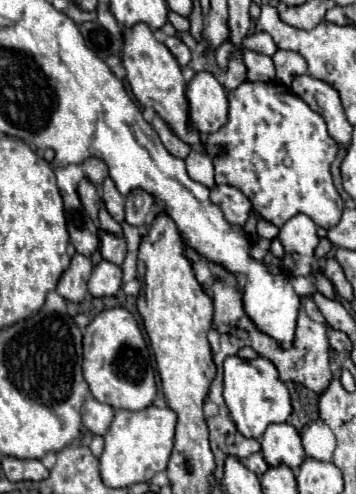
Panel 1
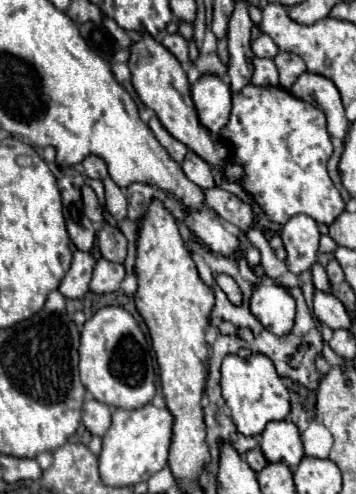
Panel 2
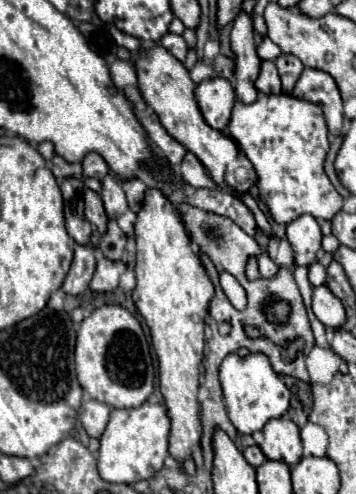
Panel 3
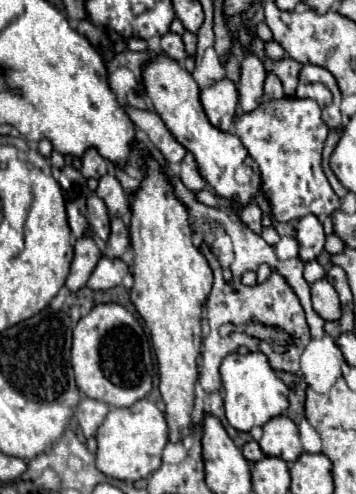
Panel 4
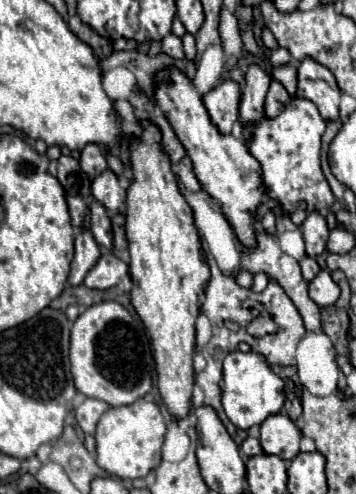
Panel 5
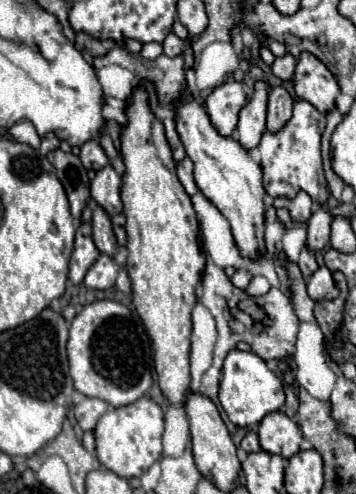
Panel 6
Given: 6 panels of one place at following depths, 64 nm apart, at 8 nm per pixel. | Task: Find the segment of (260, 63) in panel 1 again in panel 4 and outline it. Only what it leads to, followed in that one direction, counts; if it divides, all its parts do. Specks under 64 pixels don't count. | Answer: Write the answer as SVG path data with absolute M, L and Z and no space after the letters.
M268 72L268 74L266 74L264 94L266 94L266 96L284 96L282 82L280 82L280 78L278 78L274 72Z

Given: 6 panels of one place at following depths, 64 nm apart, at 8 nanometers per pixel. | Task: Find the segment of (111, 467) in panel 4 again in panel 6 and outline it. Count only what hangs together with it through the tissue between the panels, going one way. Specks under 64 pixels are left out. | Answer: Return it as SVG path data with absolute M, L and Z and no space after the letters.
M140 398L128 406L110 408L94 428L96 456L110 472L122 478L140 478L162 456L162 432L164 412L150 398Z

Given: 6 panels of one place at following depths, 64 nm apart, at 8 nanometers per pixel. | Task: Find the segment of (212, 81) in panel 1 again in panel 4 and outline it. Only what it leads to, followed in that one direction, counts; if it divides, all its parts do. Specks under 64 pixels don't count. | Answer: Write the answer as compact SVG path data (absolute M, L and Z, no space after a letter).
M222 78L216 84L200 90L200 102L210 124L222 132L230 132L238 108L236 84Z

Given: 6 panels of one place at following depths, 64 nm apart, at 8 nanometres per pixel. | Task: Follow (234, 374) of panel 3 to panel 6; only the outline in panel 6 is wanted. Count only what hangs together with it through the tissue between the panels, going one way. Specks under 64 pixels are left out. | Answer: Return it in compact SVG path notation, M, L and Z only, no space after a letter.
M232 350L222 368L220 382L220 404L226 410L232 424L246 428L250 424L258 424L266 414L276 412L284 406L284 390L280 378L266 366L266 362L254 352Z

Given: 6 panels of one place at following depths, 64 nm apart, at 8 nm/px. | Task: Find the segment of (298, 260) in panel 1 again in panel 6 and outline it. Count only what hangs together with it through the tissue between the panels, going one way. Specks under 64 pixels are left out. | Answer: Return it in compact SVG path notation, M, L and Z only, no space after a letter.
M316 208L314 214L308 220L308 238L306 238L306 248L310 252L318 252L322 250L328 240L330 240L330 224L332 224L332 216L328 214L328 210L324 208Z

